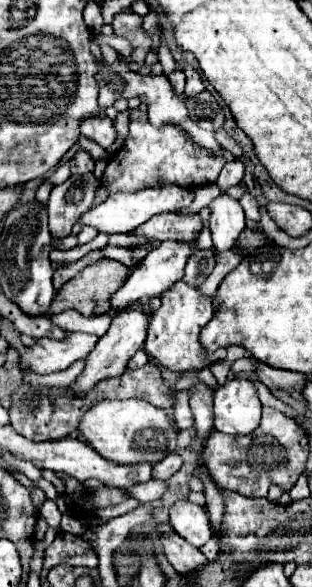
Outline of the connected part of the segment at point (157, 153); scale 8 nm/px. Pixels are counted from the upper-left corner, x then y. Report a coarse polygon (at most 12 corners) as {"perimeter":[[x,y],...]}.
{"perimeter":[[130,110],[106,192],[212,184],[234,156]]}

